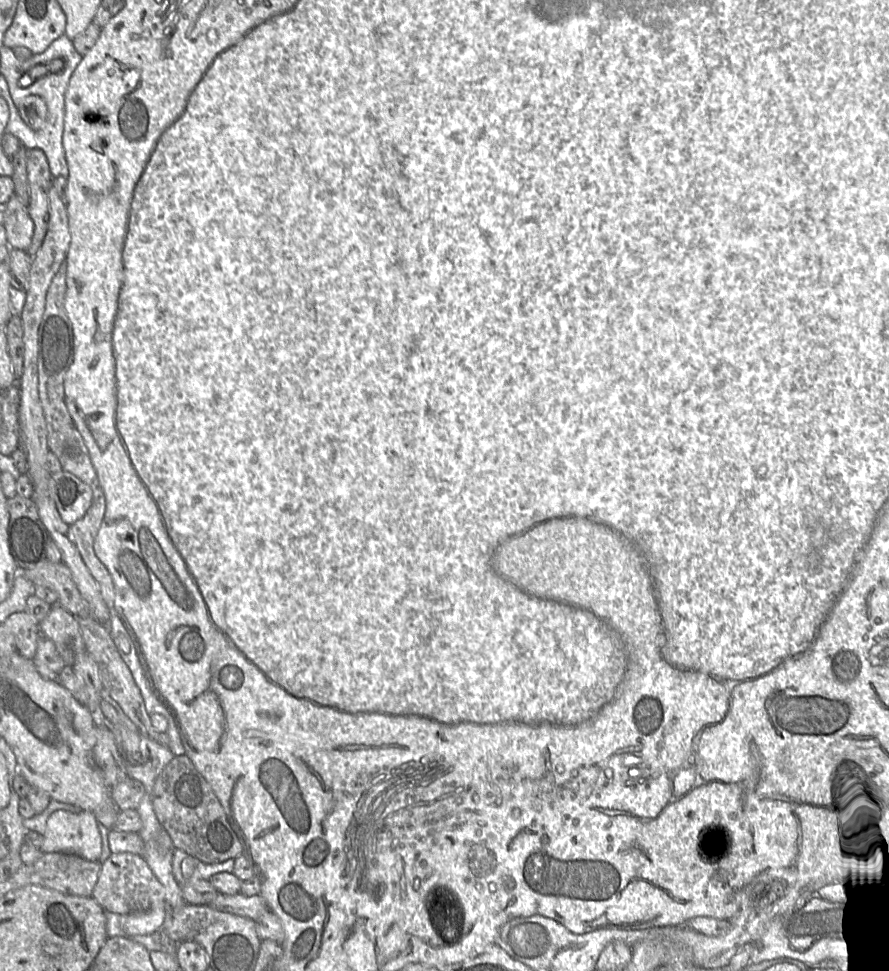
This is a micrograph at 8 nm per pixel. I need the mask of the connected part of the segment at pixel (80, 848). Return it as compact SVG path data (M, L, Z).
M65 810L55 811L47 820L43 853L71 853L88 861L98 861L102 850L102 838L94 813Z

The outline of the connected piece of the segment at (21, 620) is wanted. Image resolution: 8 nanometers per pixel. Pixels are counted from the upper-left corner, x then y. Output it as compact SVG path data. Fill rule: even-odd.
M26 611L7 617L3 625L14 635L17 651L25 658L35 657L38 639L38 623Z

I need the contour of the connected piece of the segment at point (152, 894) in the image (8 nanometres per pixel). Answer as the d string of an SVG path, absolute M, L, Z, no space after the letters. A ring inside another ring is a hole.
M129 852L111 853L102 863L91 896L103 910L118 915L150 911L166 905L164 888L147 862L142 856Z

